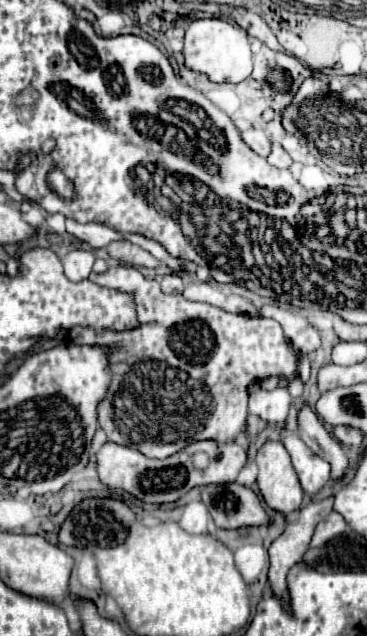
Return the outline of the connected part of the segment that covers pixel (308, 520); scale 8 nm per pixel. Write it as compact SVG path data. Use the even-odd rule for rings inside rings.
M333 497L329 499L323 499L323 501L311 501L309 505L305 505L303 509L299 509L299 519L297 521L287 521L287 527L285 531L271 543L269 547L269 559L271 559L271 567L269 567L269 585L271 585L271 591L275 593L275 597L281 601L281 605L289 611L289 593L287 593L287 573L289 569L303 559L305 551L309 549L309 541L311 541L311 535L317 527L317 523L321 519L325 519L329 513L333 511Z

